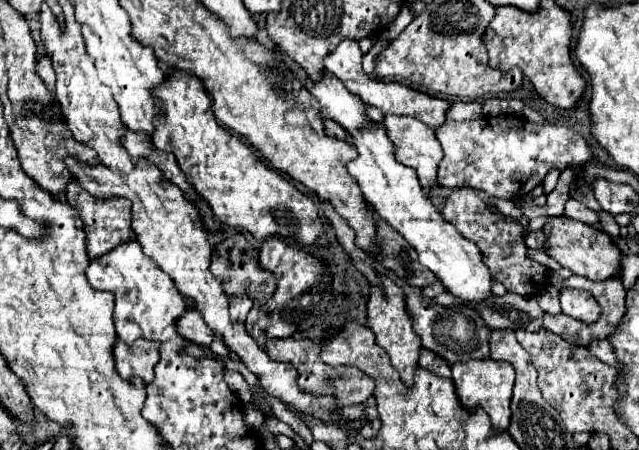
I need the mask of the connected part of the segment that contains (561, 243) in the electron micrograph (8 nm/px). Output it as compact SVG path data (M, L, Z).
M549 216L547 224L541 230L545 234L545 252L551 258L555 258L563 268L569 268L575 276L603 280L603 278L615 276L615 272L619 272L621 252L605 232L601 232L589 224L571 220L567 216Z

